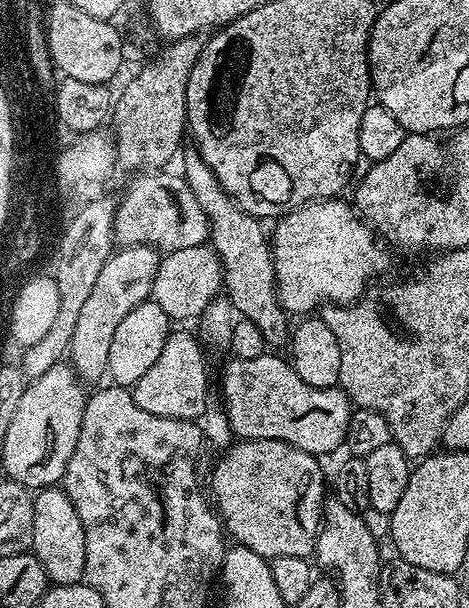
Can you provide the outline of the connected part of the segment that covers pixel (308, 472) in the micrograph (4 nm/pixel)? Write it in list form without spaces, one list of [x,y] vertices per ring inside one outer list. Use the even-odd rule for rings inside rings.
[[[245,439],[236,441],[228,447],[219,457],[216,468],[212,471],[212,495],[216,498],[214,502],[215,510],[218,512],[222,520],[223,528],[229,536],[236,538],[235,542],[242,547],[249,547],[254,553],[258,553],[263,559],[274,560],[278,557],[308,557],[315,552],[316,538],[320,535],[320,524],[324,517],[324,504],[326,502],[326,494],[324,495],[324,487],[326,491],[326,475],[324,479],[324,471],[320,468],[321,460],[315,455],[306,453],[302,449],[298,449],[291,442],[283,439]]]

